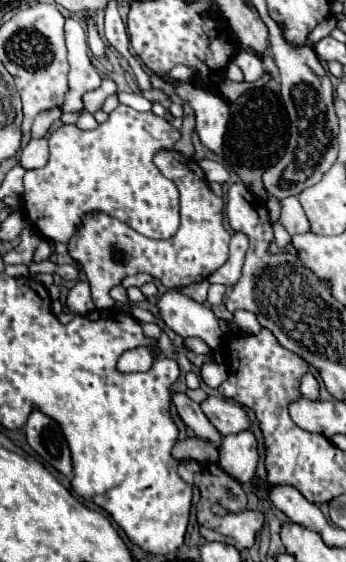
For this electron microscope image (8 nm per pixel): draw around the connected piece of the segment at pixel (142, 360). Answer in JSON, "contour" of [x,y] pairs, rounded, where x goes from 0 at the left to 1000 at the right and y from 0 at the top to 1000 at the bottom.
{"contour":[[[413,614],[396,621],[361,625],[338,642],[338,660],[350,664],[390,664],[390,660],[431,660],[442,649],[442,617]]]}

